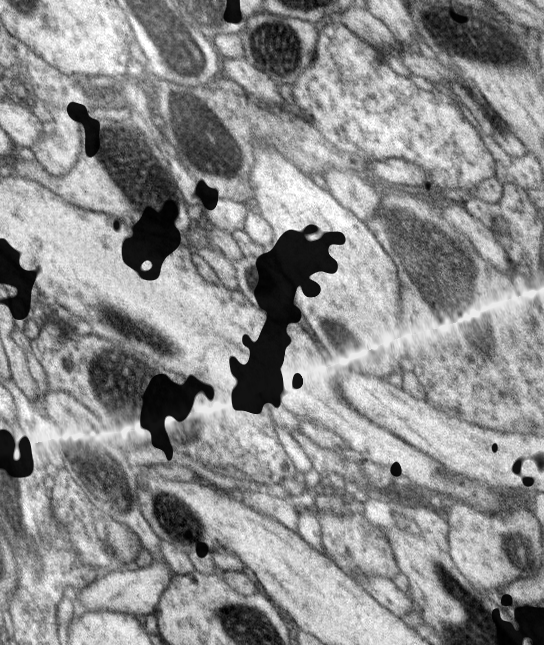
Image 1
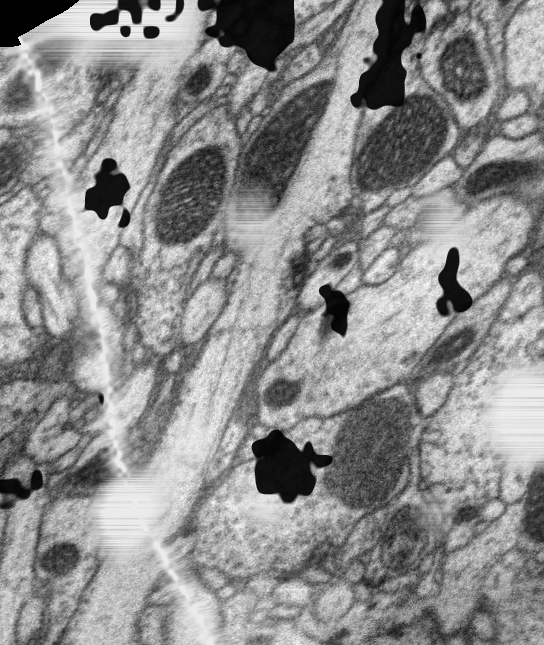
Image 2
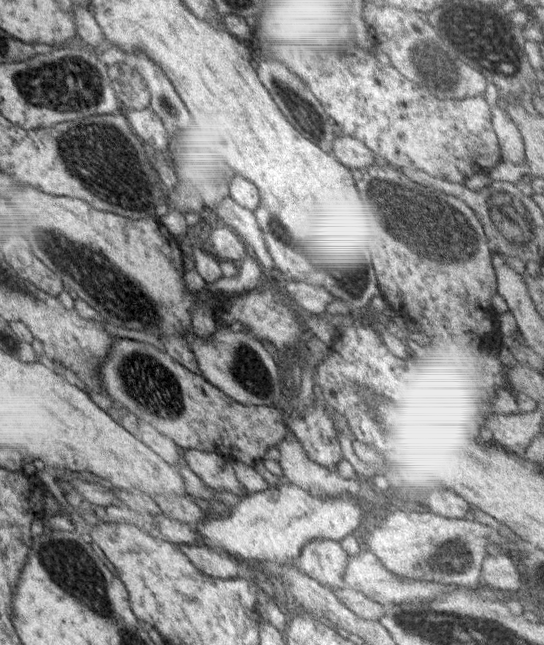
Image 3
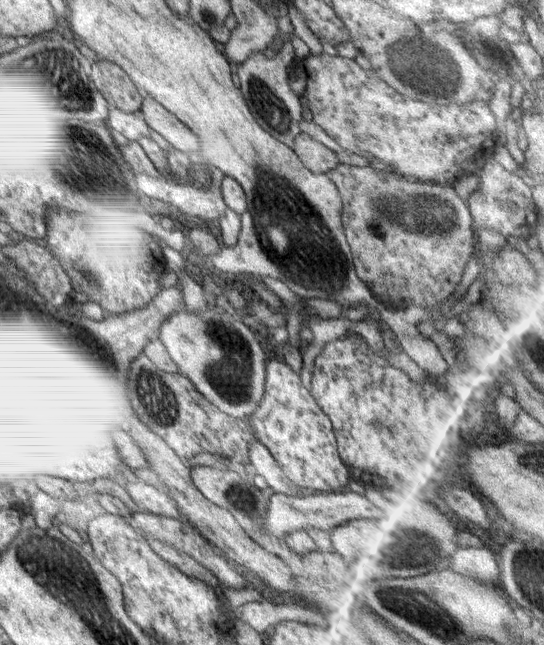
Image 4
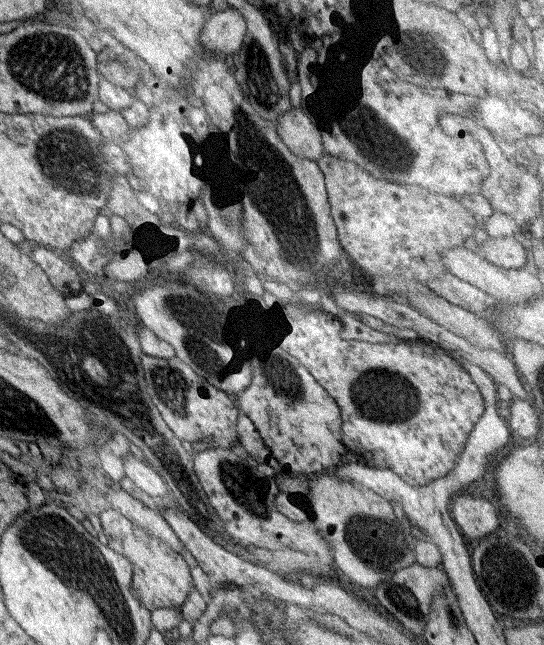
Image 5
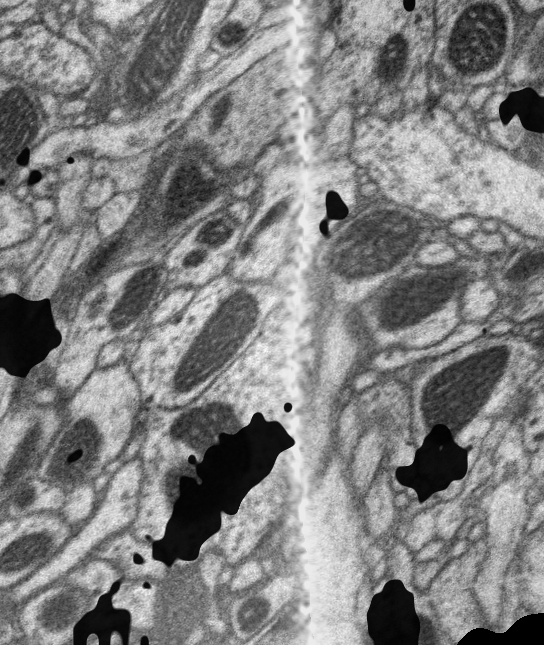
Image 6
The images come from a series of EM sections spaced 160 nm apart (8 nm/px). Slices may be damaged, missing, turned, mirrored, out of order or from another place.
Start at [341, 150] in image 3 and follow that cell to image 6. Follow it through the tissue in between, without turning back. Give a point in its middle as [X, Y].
[479, 300]

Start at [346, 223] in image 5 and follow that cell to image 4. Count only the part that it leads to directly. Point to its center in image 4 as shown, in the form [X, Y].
[411, 240]

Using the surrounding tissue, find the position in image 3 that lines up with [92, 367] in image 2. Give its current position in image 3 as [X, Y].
[283, 533]

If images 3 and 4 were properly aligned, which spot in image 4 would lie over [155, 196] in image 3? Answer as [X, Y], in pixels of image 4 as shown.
[151, 206]

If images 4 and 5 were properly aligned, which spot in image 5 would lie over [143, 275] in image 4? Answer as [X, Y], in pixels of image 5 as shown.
[142, 270]

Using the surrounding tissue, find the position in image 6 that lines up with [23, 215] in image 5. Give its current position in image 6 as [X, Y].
[340, 50]

